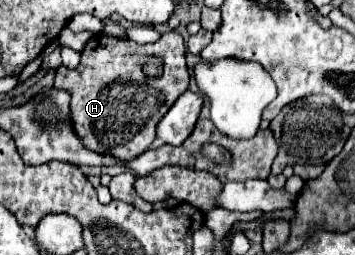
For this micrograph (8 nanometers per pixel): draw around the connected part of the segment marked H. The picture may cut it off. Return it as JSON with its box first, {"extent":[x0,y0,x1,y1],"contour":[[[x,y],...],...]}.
{"extent":[54,31,188,161],"contour":[[[178,31],[162,33],[158,41],[148,45],[94,35],[82,51],[80,65],[76,69],[62,65],[54,77],[54,87],[70,93],[72,129],[82,145],[120,161],[132,161],[152,145],[156,125],[188,85],[186,47]]]}

